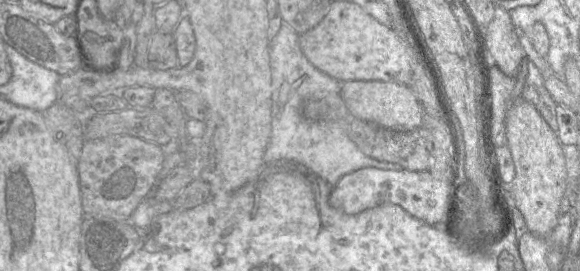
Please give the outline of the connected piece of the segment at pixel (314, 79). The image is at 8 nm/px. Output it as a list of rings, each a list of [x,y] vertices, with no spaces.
[[[283,21],[277,35],[270,41],[270,66],[272,85],[272,131],[265,150],[265,163],[289,161],[296,163],[308,172],[330,185],[331,188],[339,179],[350,172],[366,167],[375,167],[386,170],[404,170],[400,165],[382,162],[365,155],[355,143],[346,135],[344,130],[334,121],[310,121],[300,114],[301,104],[309,98],[323,99],[329,94],[340,94],[340,81],[314,67],[301,50],[299,34]]]

